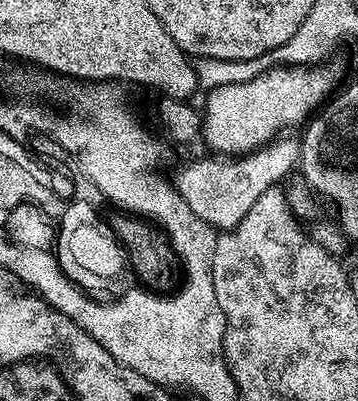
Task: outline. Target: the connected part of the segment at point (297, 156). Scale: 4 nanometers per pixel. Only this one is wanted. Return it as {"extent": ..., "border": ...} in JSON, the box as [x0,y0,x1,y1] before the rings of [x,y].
{"extent":[173,139,301,231],"border":[[[276,139],[255,150],[228,159],[223,155],[206,155],[200,161],[191,161],[183,165],[173,176],[175,190],[189,203],[189,209],[197,219],[209,223],[216,231],[226,231],[237,227],[241,219],[261,195],[269,188],[278,186],[282,177],[290,178],[301,161],[301,149],[298,144],[287,139]]]}

